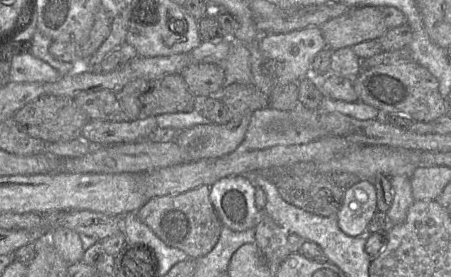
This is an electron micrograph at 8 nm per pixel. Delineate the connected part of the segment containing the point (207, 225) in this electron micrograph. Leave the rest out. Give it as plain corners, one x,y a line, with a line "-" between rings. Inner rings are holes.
207,185
176,195
153,197
136,213
139,220
150,227
164,243
184,251
189,257
195,259
207,255
214,248
223,226
210,200
210,186

